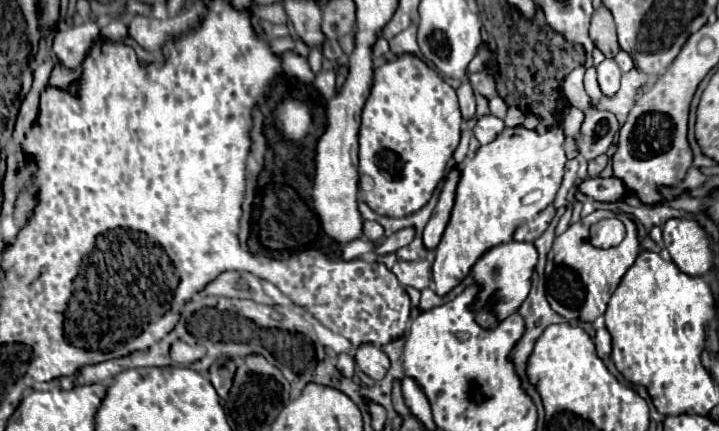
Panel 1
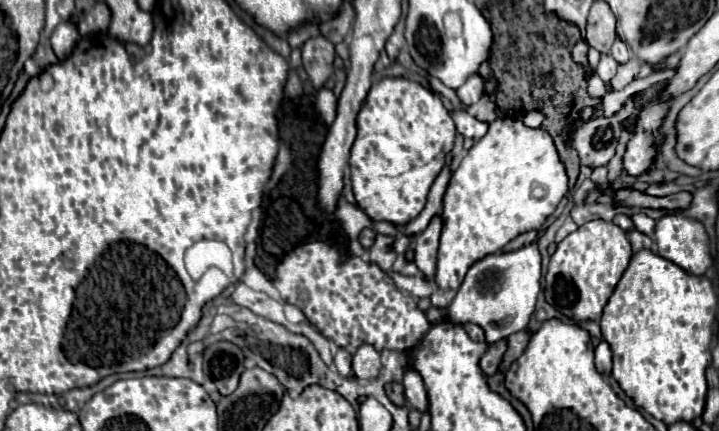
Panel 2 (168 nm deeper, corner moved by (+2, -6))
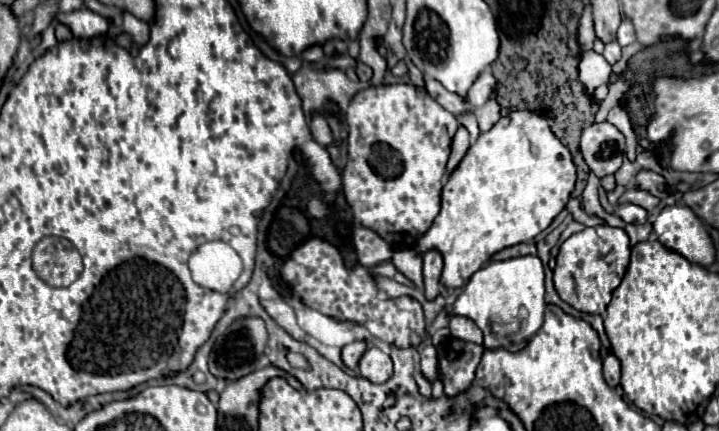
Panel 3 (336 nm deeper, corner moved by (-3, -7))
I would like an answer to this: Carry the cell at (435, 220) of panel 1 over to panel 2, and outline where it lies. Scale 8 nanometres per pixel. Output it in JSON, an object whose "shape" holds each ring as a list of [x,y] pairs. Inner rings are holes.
{"shape":[[[436,215],[426,231],[422,231],[414,241],[414,263],[422,271],[424,279],[432,279],[436,273],[436,255],[438,255],[438,237],[442,221]]]}

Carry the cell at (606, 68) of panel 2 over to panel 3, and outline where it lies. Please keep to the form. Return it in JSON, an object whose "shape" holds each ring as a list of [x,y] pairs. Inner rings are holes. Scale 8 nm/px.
{"shape":[[[609,42],[609,44],[605,44],[603,58],[605,58],[609,64],[615,64],[615,62],[621,58],[621,46],[619,46],[617,42]]]}

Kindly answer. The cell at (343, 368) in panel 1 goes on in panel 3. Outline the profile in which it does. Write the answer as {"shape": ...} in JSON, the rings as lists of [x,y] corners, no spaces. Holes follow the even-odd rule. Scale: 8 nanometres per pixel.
{"shape":[[[351,342],[347,346],[343,346],[341,350],[341,358],[343,358],[343,364],[351,370],[357,368],[357,362],[361,358],[361,354],[367,350],[367,344],[365,342]]]}

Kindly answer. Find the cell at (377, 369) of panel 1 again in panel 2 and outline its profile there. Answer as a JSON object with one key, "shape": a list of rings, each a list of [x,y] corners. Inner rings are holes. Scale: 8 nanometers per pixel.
{"shape":[[[362,345],[354,359],[352,359],[352,371],[358,379],[372,379],[380,373],[382,369],[382,361],[380,361],[380,353],[370,347],[370,345]]]}

